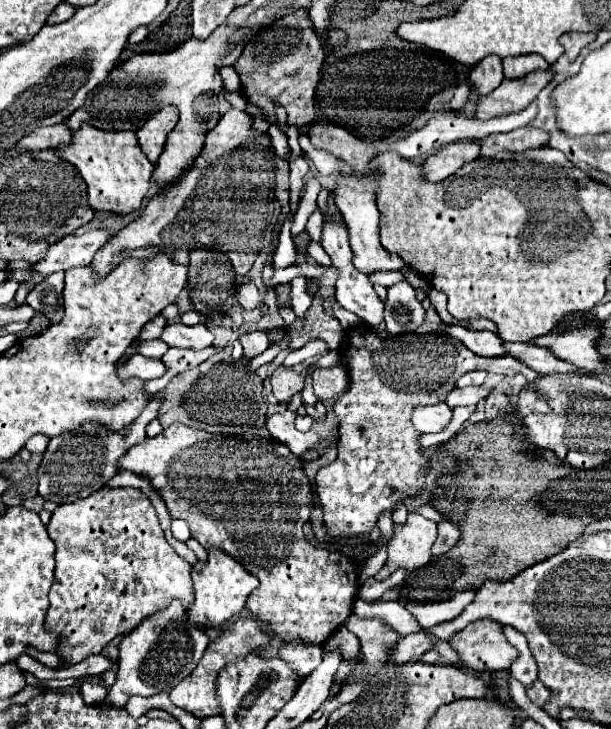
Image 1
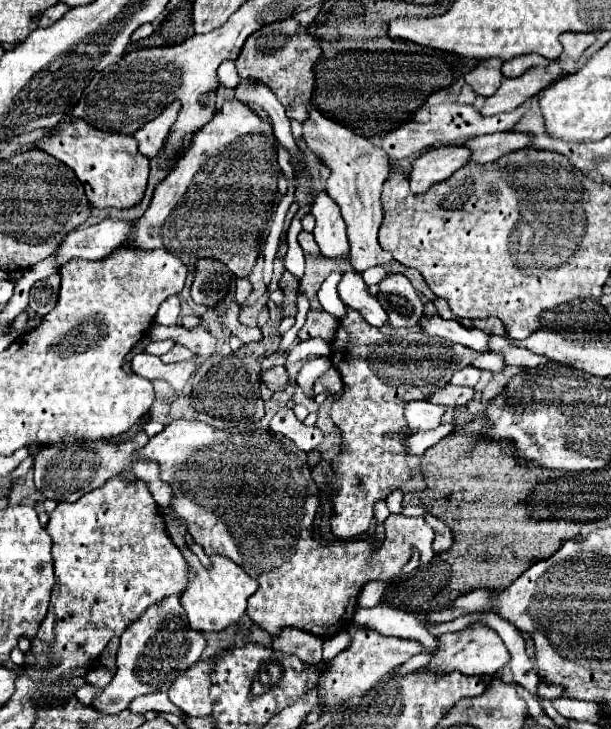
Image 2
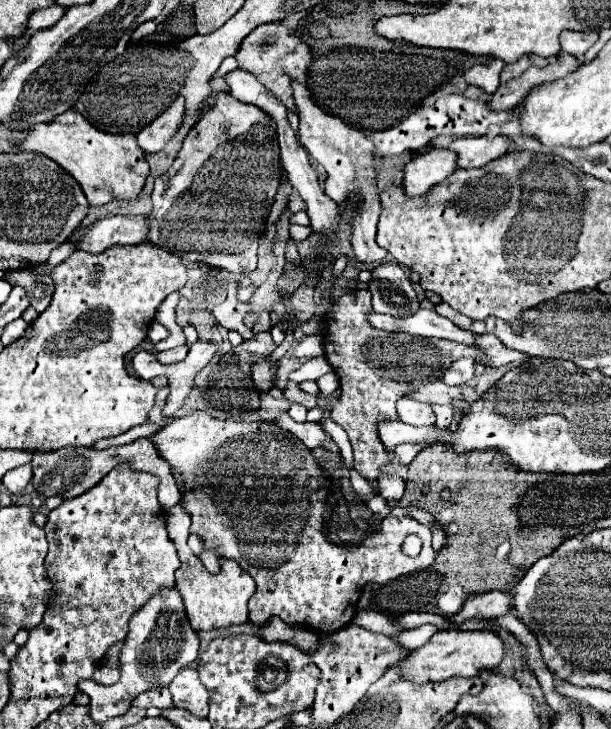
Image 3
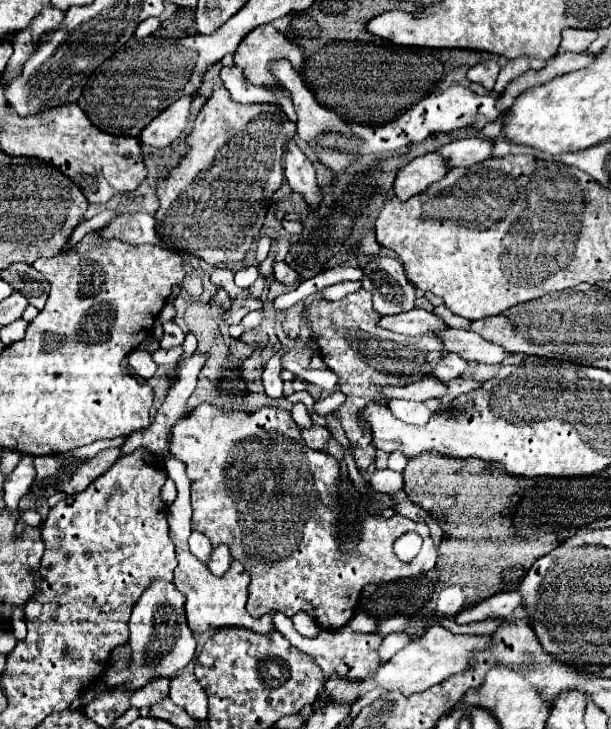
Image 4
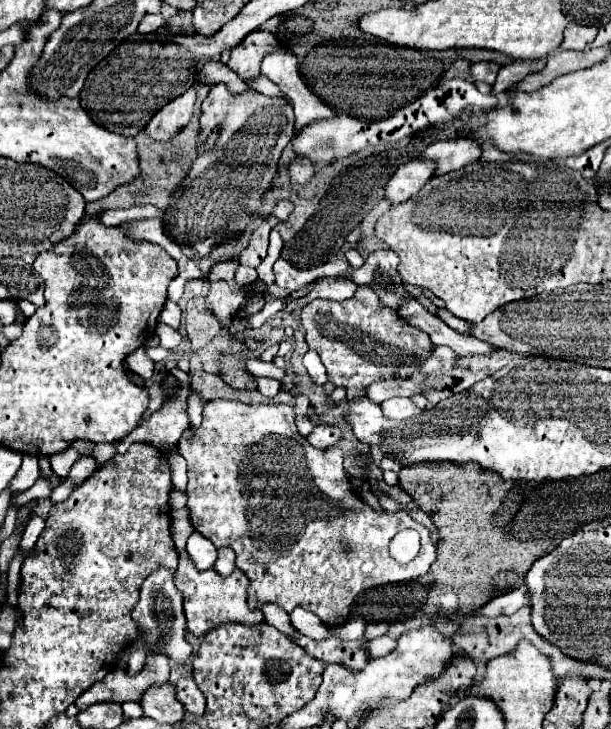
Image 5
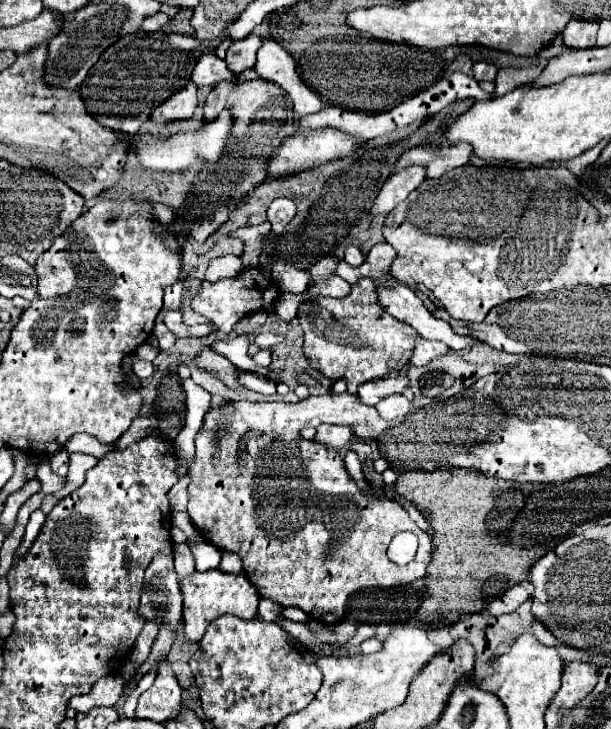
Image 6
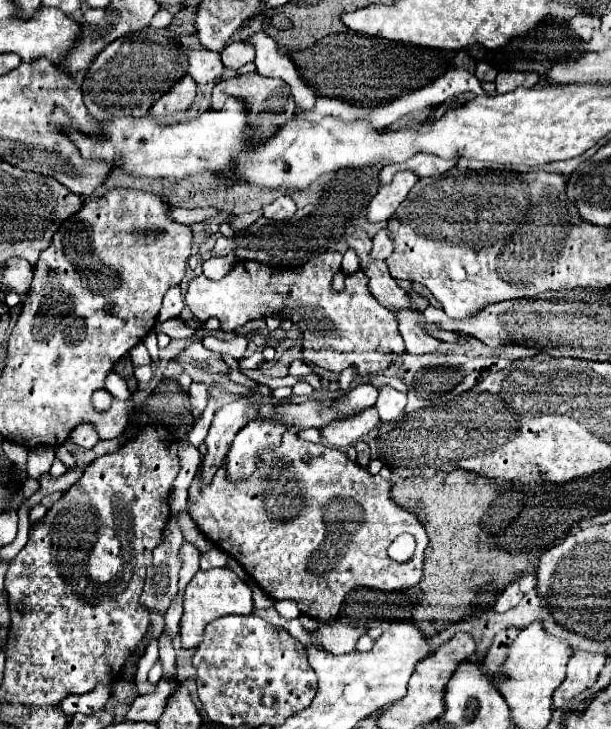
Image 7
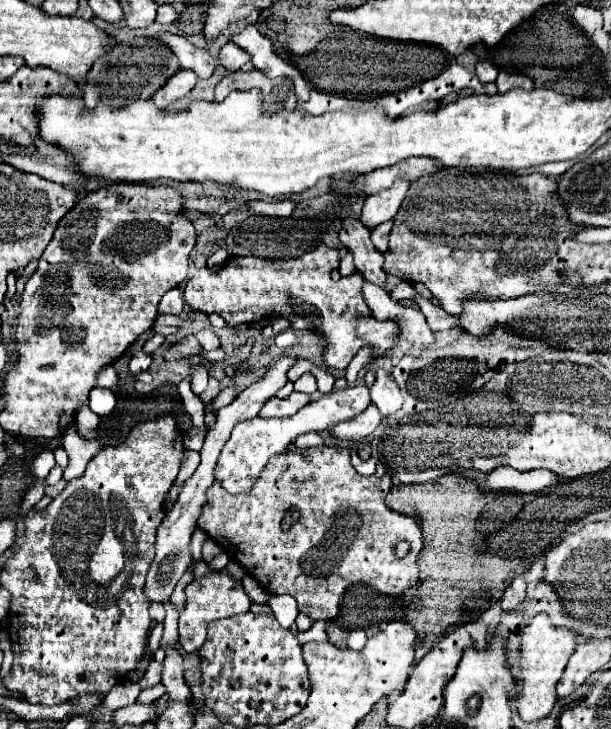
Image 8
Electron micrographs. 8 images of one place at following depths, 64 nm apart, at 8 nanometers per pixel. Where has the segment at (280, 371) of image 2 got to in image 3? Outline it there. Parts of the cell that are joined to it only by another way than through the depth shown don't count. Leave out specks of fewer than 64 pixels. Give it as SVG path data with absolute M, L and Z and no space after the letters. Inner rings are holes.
M260 360L256 364L252 364L252 382L256 392L266 392L270 388L270 378L272 378L272 362Z

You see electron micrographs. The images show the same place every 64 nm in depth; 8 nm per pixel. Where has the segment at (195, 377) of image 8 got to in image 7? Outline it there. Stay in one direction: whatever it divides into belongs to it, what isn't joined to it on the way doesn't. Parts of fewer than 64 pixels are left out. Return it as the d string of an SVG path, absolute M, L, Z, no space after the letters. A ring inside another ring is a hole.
M192 382L190 384L190 412L194 416L194 420L200 418L200 414L206 408L206 396L208 396L208 386L204 382Z

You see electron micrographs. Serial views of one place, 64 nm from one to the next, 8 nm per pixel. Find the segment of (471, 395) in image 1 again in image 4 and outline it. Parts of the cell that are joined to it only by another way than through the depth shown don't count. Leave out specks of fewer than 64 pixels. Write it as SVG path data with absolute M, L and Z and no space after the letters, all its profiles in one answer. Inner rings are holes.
M426 378L414 384L406 384L406 386L386 386L380 388L380 394L388 400L392 398L408 398L408 400L416 400L416 402L424 402L428 398L438 398L440 394L444 394L446 388L442 386L442 382Z

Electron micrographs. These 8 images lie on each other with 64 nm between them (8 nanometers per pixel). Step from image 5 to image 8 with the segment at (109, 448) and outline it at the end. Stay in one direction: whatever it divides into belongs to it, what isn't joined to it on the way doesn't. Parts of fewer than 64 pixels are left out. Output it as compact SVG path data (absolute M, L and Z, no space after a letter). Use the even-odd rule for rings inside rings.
M88 404L80 406L80 412L76 412L76 422L78 422L78 434L86 440L96 438L96 428L100 424L100 418L88 408Z

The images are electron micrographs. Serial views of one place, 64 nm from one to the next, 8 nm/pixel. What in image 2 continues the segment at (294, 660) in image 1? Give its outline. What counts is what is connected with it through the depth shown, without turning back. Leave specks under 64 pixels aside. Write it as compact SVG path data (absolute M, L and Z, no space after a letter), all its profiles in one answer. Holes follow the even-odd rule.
M286 628L282 634L272 638L272 646L282 652L296 654L300 660L308 660L314 664L322 662L322 642L318 636L300 632L296 628Z

